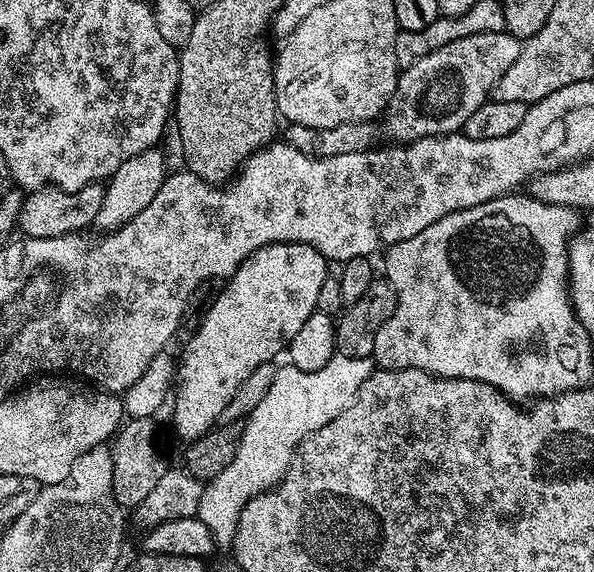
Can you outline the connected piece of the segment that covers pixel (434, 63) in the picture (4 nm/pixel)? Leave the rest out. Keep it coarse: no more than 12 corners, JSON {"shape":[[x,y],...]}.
{"shape":[[509,33],[455,39],[400,70],[397,143],[444,137],[519,59]]}

